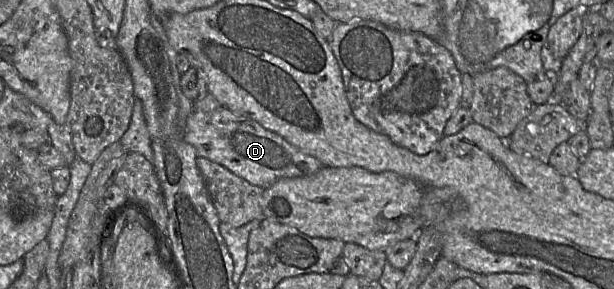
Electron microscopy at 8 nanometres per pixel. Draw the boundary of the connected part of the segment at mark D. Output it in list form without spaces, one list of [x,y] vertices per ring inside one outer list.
[[[224,106],[211,112],[193,110],[183,126],[183,138],[195,147],[197,156],[208,158],[263,189],[268,188],[280,179],[311,175],[323,167],[318,159],[302,152],[278,134],[265,129],[253,119],[234,114]]]

